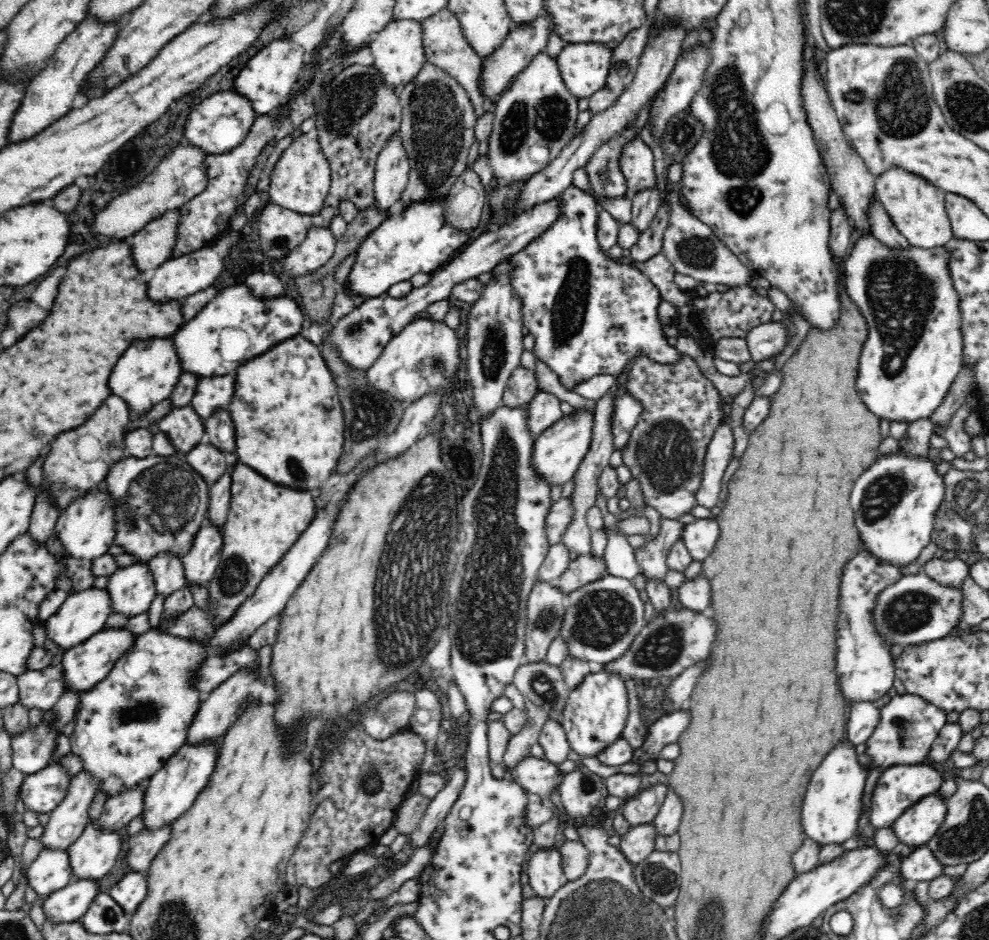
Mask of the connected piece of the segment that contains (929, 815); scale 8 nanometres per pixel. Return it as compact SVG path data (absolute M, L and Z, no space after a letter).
M934 794L906 810L890 826L898 839L898 846L906 852L926 846L942 824L946 808L947 802L943 797Z

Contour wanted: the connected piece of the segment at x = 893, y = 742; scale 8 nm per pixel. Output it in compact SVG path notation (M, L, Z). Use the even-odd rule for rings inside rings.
M904 694L894 696L887 706L880 712L880 721L871 738L864 743L865 753L870 763L865 766L866 772L878 770L882 774L894 765L915 765L922 763L929 754L931 744L939 736L942 728L947 724L947 714L943 714L938 707L929 704L920 696Z

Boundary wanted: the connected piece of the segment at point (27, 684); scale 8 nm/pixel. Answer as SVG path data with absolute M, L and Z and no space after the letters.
M48 666L40 672L26 672L17 678L19 703L26 709L47 711L65 692L63 672L60 666Z

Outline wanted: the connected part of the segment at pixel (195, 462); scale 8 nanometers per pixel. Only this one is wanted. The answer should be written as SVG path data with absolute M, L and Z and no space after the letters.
M207 441L197 444L186 455L186 461L202 476L208 486L214 484L228 470L228 454Z

